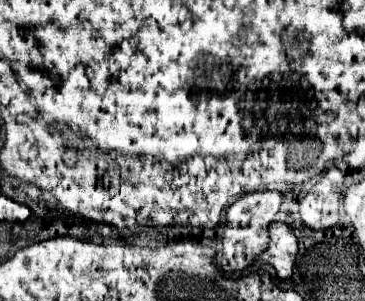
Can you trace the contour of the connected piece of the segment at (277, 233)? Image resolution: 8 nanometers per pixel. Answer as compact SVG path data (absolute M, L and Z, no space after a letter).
M272 222L270 246L264 254L260 254L258 260L274 266L274 270L278 272L278 278L284 282L284 280L290 280L294 274L296 254L298 254L298 240L292 234L292 228L284 222Z

